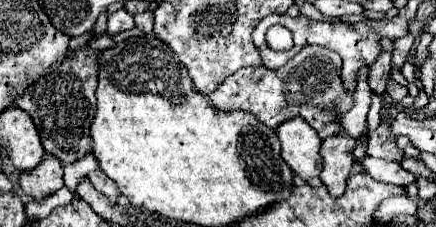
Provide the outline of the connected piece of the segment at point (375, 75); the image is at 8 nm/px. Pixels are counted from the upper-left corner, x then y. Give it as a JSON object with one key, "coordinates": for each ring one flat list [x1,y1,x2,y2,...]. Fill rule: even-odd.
{"coordinates":[[387,51,381,52,377,61,370,67,368,83,370,83,370,87,372,87,376,93,380,93,380,95,384,95,388,80,390,79,391,58,392,53]]}

